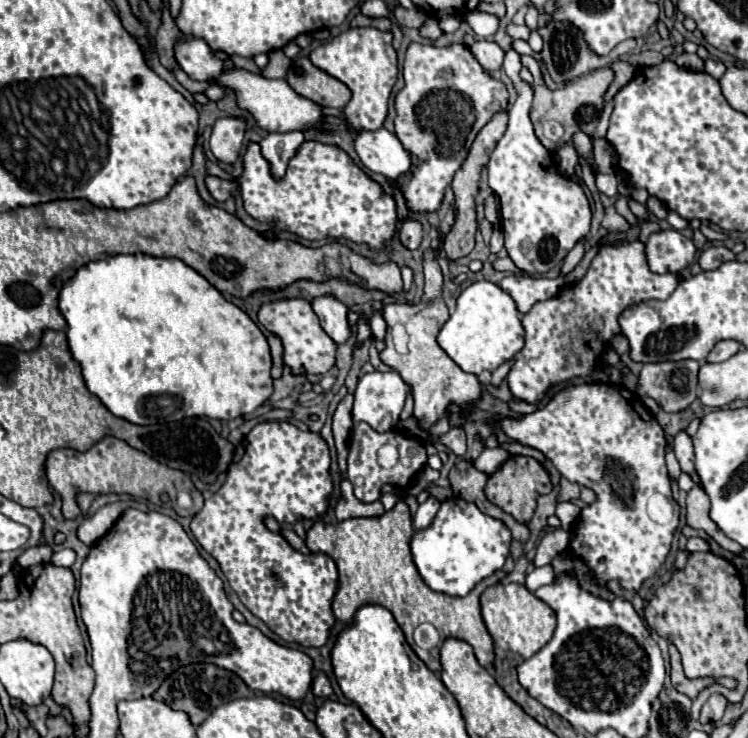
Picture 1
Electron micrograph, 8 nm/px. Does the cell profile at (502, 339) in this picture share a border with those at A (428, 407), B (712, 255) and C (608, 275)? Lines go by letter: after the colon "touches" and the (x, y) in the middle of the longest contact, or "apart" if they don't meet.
A: touches (447, 353)
B: apart
C: touches (524, 335)

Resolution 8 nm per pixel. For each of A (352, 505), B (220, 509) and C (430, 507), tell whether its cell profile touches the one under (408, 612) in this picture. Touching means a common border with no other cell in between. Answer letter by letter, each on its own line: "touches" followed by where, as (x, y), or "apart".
A: touches (363, 517)
B: touches (338, 579)
C: touches (412, 524)

